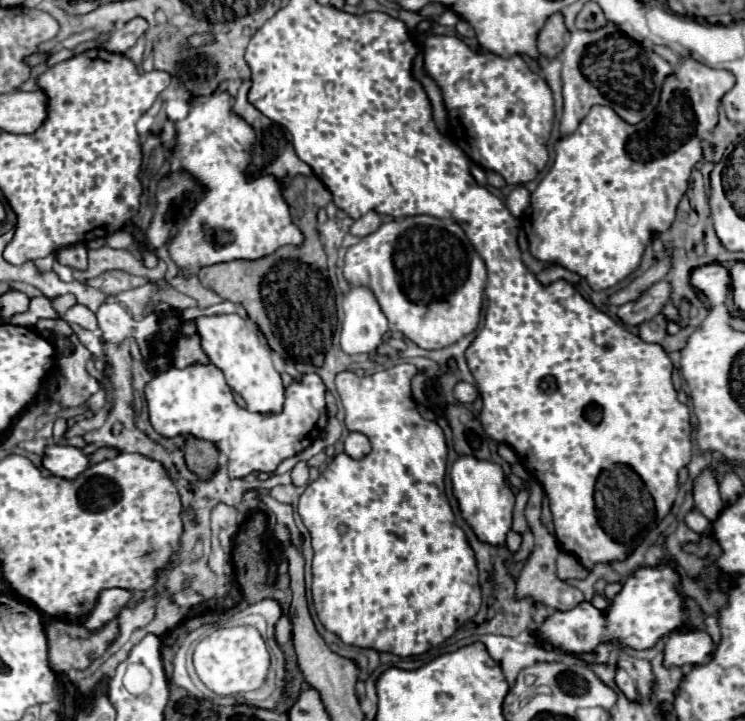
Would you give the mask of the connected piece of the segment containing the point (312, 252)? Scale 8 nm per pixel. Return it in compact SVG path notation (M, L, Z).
M297 176L293 184L283 186L283 198L291 208L291 218L297 224L297 228L303 232L305 242L301 246L281 246L277 252L259 258L259 260L233 260L233 262L221 262L217 266L205 266L199 270L199 280L205 288L215 290L221 298L229 302L241 302L253 322L259 324L263 334L269 340L269 346L279 352L281 356L287 356L287 360L293 362L311 362L315 366L323 364L325 352L331 346L331 336L333 336L333 324L335 324L335 296L333 288L329 284L329 274L327 274L327 256L323 250L323 244L319 240L317 232L317 208L329 204L329 190L323 186L323 182L315 176L305 178Z

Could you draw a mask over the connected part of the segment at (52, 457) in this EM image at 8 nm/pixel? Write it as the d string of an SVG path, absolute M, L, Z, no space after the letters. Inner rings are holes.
M49 444L43 454L43 466L53 476L75 478L89 466L89 458L79 448L65 444Z

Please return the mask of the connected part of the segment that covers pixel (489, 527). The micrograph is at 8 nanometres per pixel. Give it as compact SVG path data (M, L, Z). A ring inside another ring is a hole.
M461 456L451 468L451 482L453 482L453 494L459 502L461 518L471 526L475 536L481 542L487 542L491 546L497 546L497 548L503 546L505 536L511 530L511 522L513 522L515 494L507 486L501 466L489 460Z

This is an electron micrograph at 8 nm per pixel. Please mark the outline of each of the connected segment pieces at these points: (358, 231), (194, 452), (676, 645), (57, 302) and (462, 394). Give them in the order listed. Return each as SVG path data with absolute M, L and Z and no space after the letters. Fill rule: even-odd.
M367 212L365 216L361 216L359 220L355 220L355 222L351 224L351 230L349 230L349 232L351 232L353 236L363 238L363 236L373 234L379 226L381 226L381 218L379 218L379 214L377 214L377 212Z
M187 436L183 444L183 452L185 452L185 462L189 470L193 470L201 480L211 478L219 466L219 460L217 460L219 450L215 448L213 442Z
M673 630L665 640L665 666L697 666L707 662L715 644L705 630Z
M63 294L63 296L57 296L57 298L53 300L53 308L57 310L59 316L63 316L73 304L75 304L75 296L73 296L73 294Z
M459 382L457 386L455 386L455 390L453 390L453 394L455 394L455 398L461 402L461 404L467 404L467 402L473 402L477 396L479 396L479 392L477 392L477 388L473 386L473 384L469 384L469 382Z

